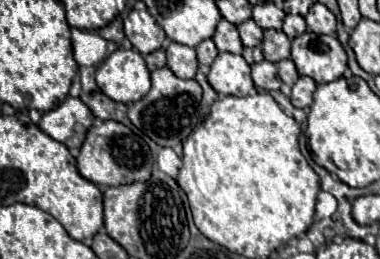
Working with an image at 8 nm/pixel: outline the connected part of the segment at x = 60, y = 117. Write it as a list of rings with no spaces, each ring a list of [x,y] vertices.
[[[68,97],[62,105],[44,113],[38,127],[68,149],[74,149],[84,143],[92,123],[94,115],[88,105],[78,97]]]

